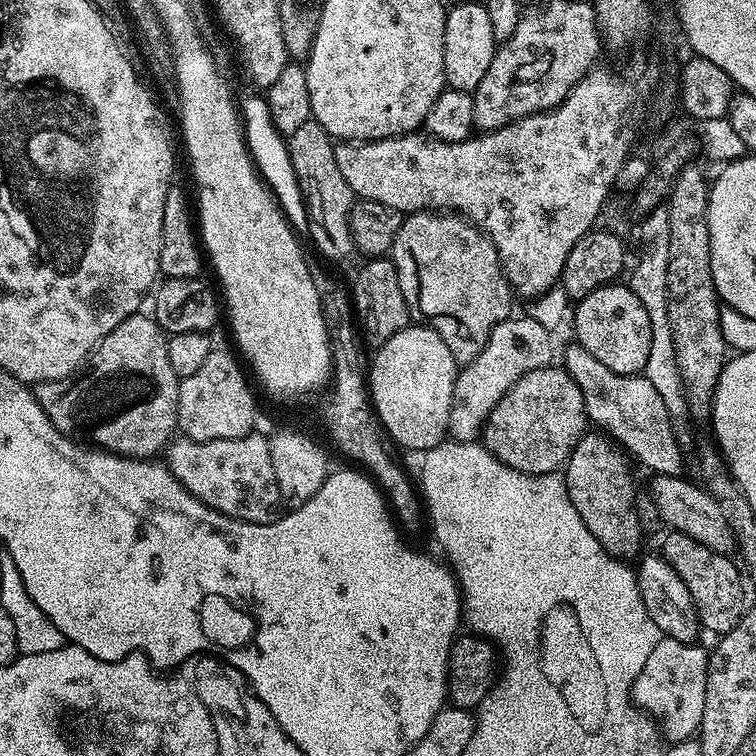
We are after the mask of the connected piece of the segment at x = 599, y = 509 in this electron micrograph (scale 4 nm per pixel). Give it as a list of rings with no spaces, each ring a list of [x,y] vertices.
[[[588,430],[574,446],[572,457],[562,469],[570,502],[574,502],[574,510],[578,510],[582,522],[586,522],[586,530],[590,530],[600,545],[617,558],[636,558],[642,552],[642,529],[636,509],[638,485],[632,481],[631,467],[629,457],[607,435]]]

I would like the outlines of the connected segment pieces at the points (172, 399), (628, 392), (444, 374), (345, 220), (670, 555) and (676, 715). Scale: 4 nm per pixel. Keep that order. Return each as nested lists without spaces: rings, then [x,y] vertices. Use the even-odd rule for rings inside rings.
[[[137,314],[131,316],[130,318],[126,318],[126,322],[114,326],[114,330],[110,330],[110,334],[106,334],[106,338],[102,338],[102,342],[92,351],[92,355],[72,375],[61,380],[43,380],[41,384],[35,385],[34,391],[38,406],[42,406],[46,418],[50,418],[50,422],[54,422],[54,426],[63,436],[71,436],[77,442],[83,442],[88,446],[95,446],[100,450],[114,452],[118,456],[133,456],[135,460],[146,460],[155,457],[157,455],[155,452],[163,453],[167,449],[170,441],[173,439],[174,433],[177,431],[176,415],[178,414],[181,377],[176,376],[174,374],[174,366],[170,366],[168,336],[164,329],[161,328],[158,321],[151,315],[144,315]]]
[[[572,342],[565,350],[562,367],[568,371],[570,378],[574,378],[574,382],[578,382],[586,414],[597,429],[607,433],[637,465],[640,463],[642,467],[649,468],[652,474],[681,475],[680,463],[684,460],[684,452],[680,449],[680,440],[672,428],[671,416],[661,395],[645,375],[614,374],[614,370],[598,362],[598,358],[594,358],[578,342]]]
[[[423,322],[409,323],[375,352],[372,364],[370,360],[370,395],[376,416],[393,445],[401,444],[423,454],[448,436],[450,402],[458,371],[454,354]]]
[[[314,119],[305,122],[294,134],[287,137],[290,161],[297,175],[298,186],[308,212],[307,235],[312,236],[316,248],[328,260],[344,260],[353,255],[354,245],[350,230],[350,214],[354,194],[334,162],[334,142],[328,131]]]
[[[669,531],[667,535],[662,549],[664,561],[674,570],[674,574],[678,574],[678,578],[682,578],[682,582],[686,582],[686,590],[690,590],[690,598],[694,598],[701,629],[705,633],[715,634],[734,630],[746,611],[744,584],[740,581],[738,564],[736,569],[731,555],[710,550],[710,546],[702,546],[702,542],[694,542],[694,538],[686,534]]]
[[[661,638],[632,687],[636,707],[651,713],[661,733],[672,742],[695,737],[700,726],[702,706],[706,702],[709,653],[698,645]]]

